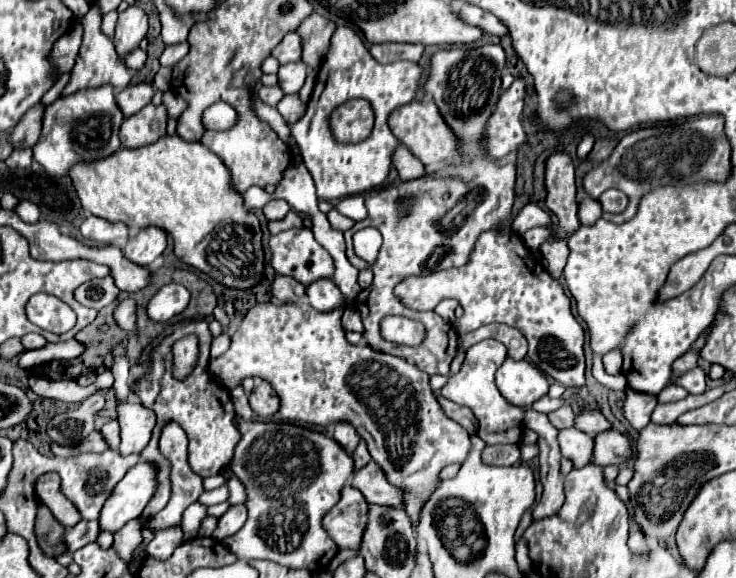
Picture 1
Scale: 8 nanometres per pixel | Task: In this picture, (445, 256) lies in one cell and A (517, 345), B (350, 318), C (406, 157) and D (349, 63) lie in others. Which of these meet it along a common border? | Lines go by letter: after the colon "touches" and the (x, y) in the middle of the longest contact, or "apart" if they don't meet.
A: touches (457, 341)
B: touches (361, 317)
C: touches (412, 179)
D: touches (376, 188)

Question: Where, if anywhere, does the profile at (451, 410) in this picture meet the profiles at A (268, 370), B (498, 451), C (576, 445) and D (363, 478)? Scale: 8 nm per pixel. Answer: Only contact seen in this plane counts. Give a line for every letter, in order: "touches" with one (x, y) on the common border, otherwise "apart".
A: touches (449, 416)
B: apart
C: apart
D: apart

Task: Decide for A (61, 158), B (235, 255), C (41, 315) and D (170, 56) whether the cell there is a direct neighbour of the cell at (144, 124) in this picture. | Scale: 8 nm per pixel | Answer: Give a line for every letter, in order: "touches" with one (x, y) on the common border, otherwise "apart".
A: touches (118, 133)
B: touches (145, 145)
C: apart
D: apart

